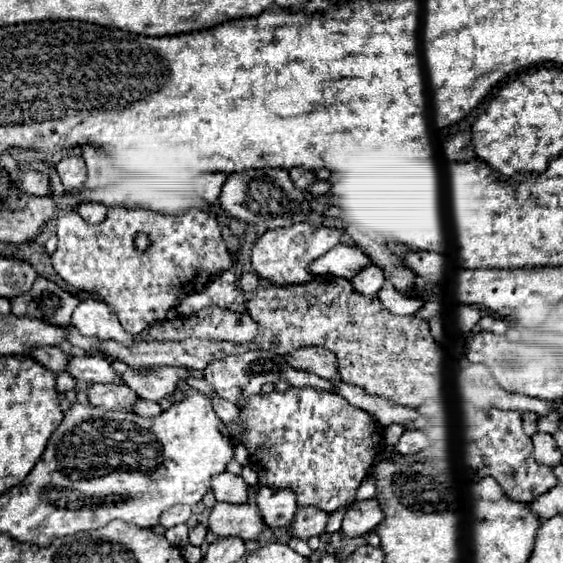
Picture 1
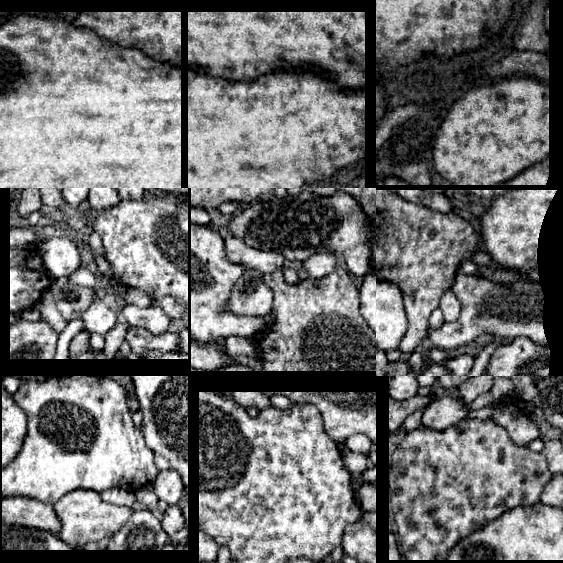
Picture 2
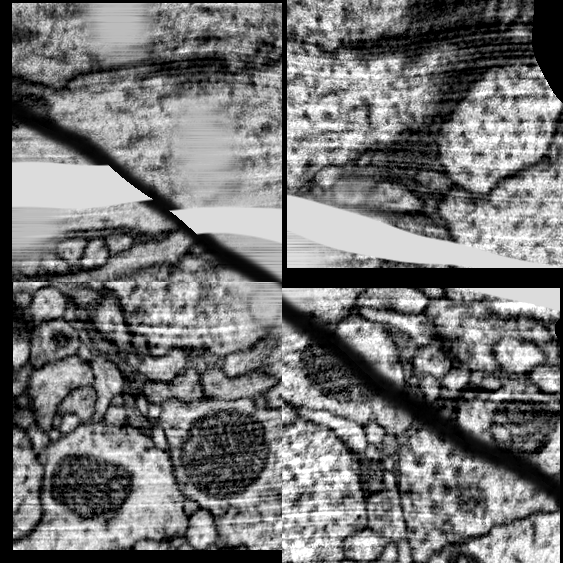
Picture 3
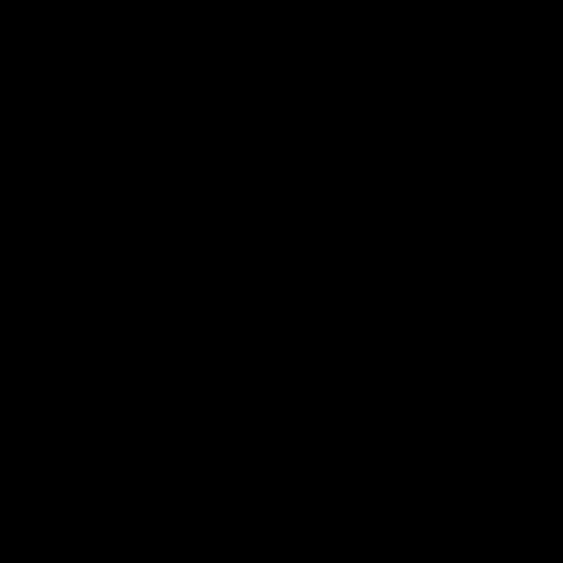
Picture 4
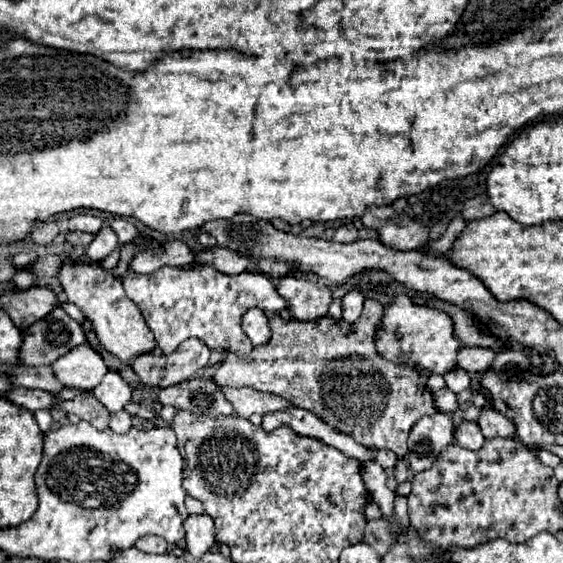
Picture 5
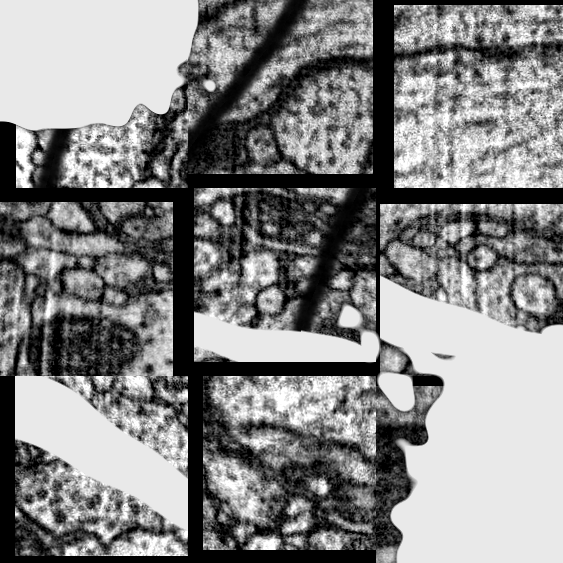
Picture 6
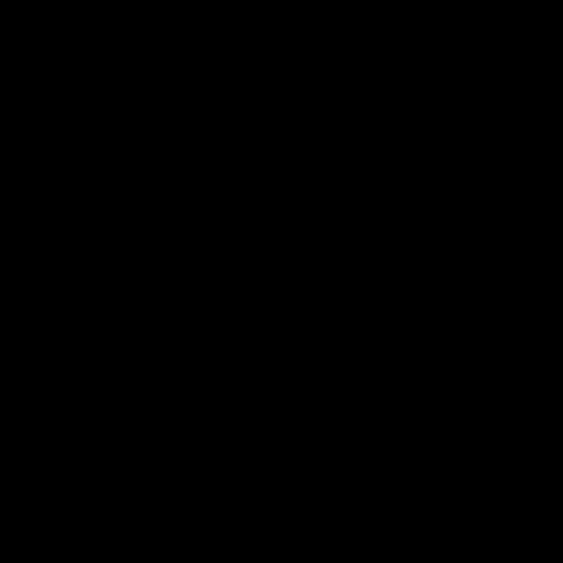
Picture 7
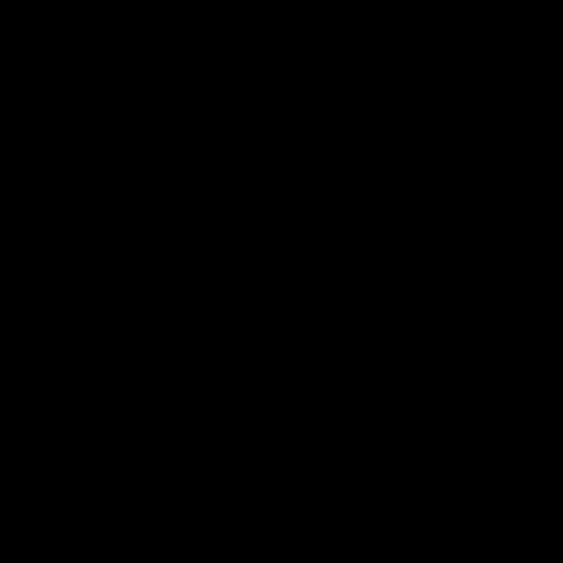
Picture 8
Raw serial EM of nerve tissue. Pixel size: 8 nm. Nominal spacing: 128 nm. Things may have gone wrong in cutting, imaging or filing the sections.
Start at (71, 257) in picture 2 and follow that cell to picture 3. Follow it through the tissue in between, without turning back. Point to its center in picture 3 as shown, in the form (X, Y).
(47, 304)

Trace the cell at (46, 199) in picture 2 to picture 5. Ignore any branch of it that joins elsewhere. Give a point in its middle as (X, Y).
(77, 238)

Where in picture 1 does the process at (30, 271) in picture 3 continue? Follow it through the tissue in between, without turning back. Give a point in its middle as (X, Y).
(32, 181)

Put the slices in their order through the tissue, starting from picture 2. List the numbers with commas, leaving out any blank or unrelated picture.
2, 3, 5, 6, 1

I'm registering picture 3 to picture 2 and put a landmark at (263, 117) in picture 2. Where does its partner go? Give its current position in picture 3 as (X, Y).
(254, 130)

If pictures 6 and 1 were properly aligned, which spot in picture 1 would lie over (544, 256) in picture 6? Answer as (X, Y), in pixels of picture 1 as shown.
(159, 209)

